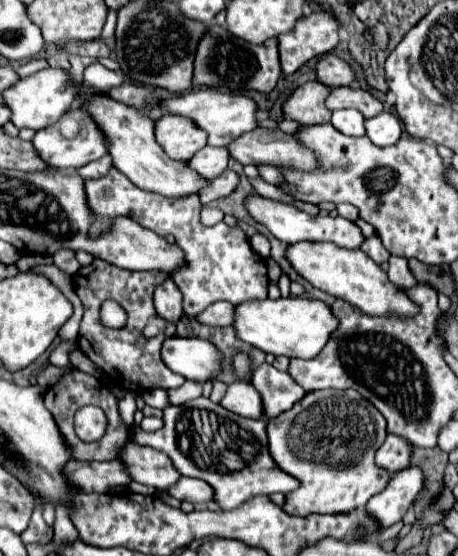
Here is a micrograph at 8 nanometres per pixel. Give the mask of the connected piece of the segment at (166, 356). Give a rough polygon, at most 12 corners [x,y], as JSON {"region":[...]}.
{"region":[[169,337],[161,357],[171,371],[215,379],[219,351],[197,337]]}

